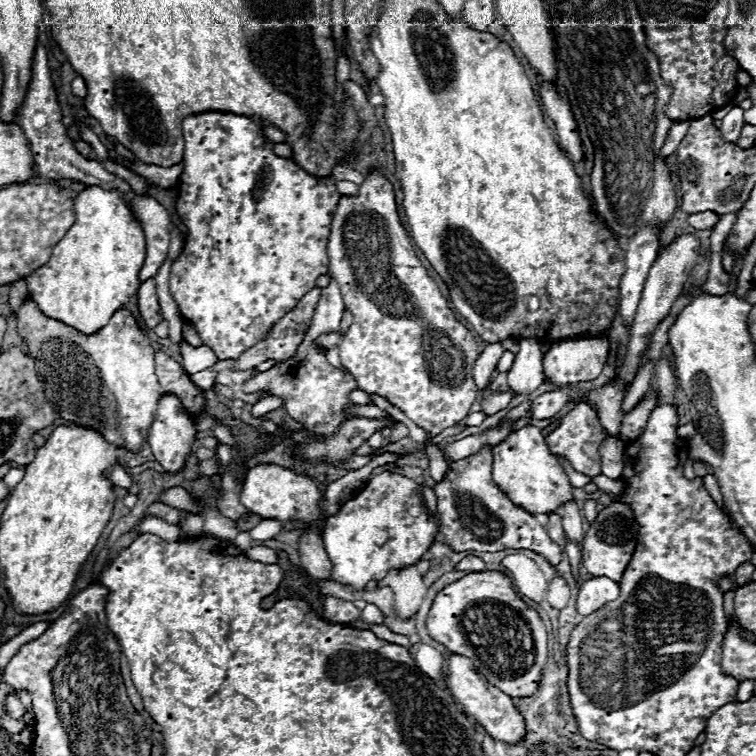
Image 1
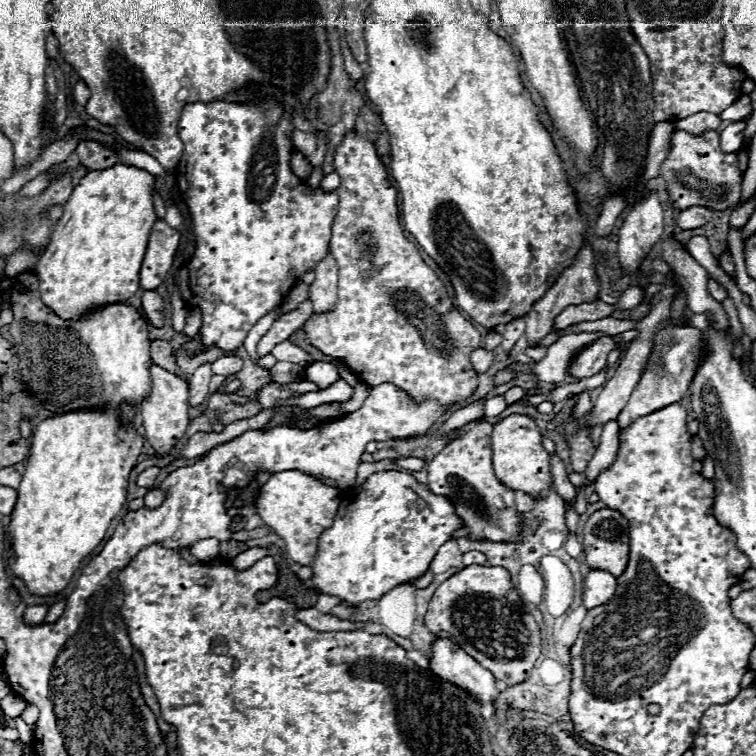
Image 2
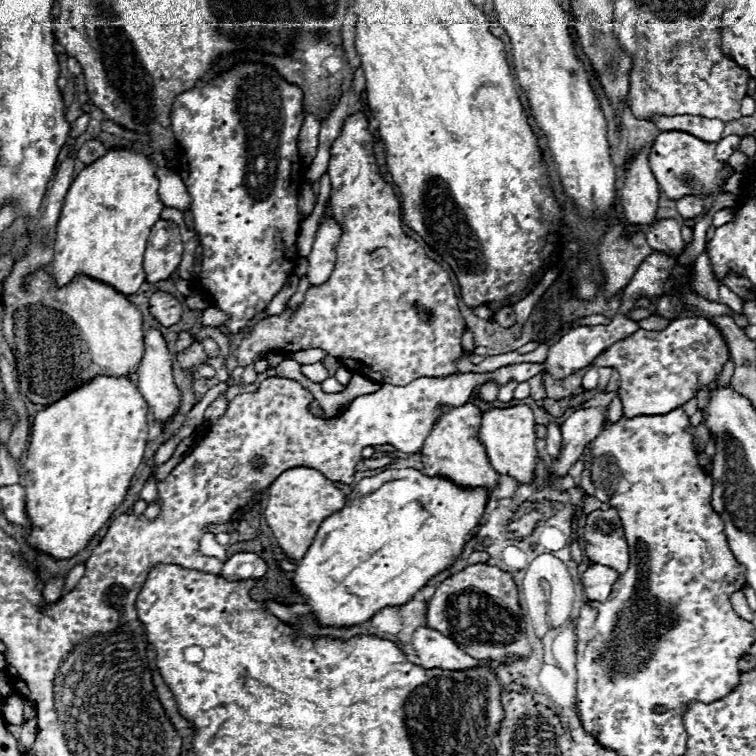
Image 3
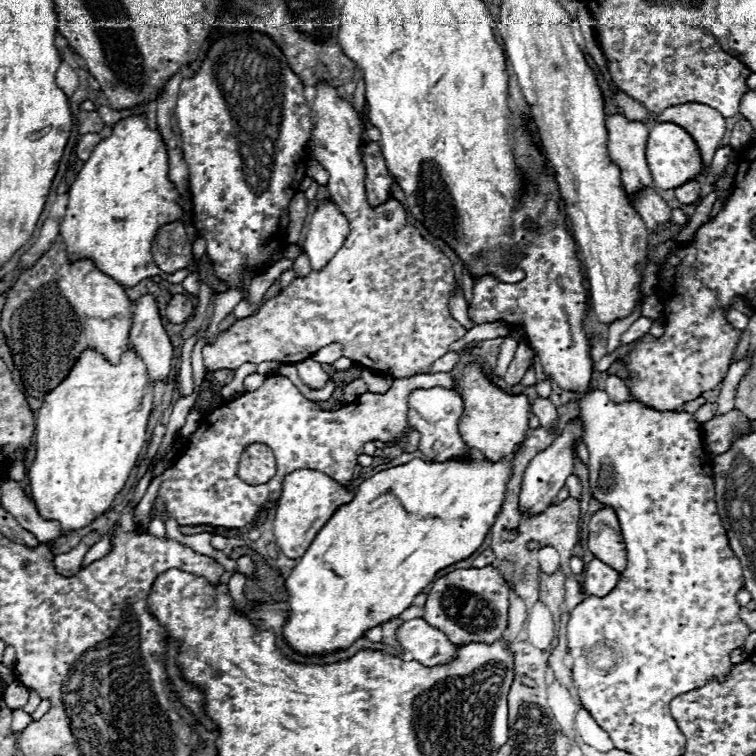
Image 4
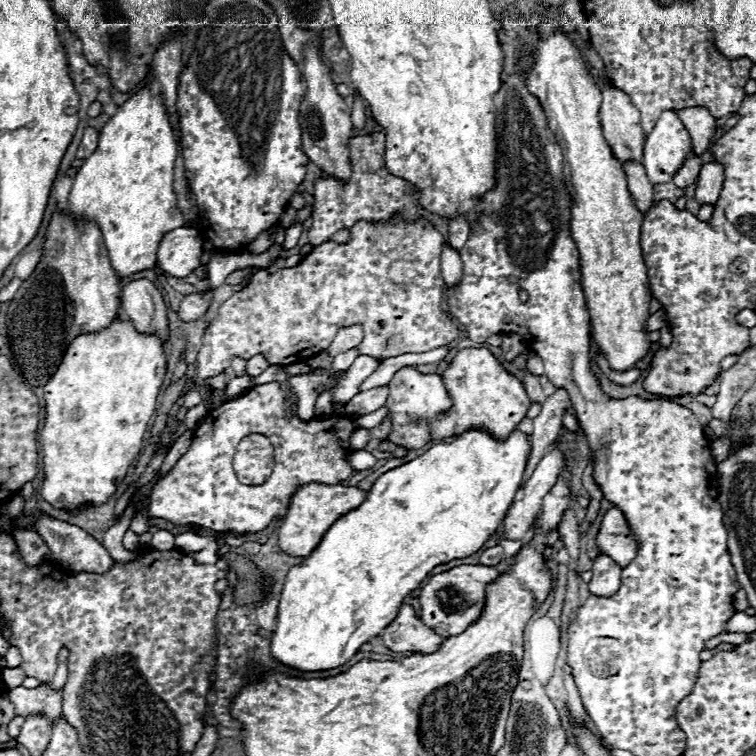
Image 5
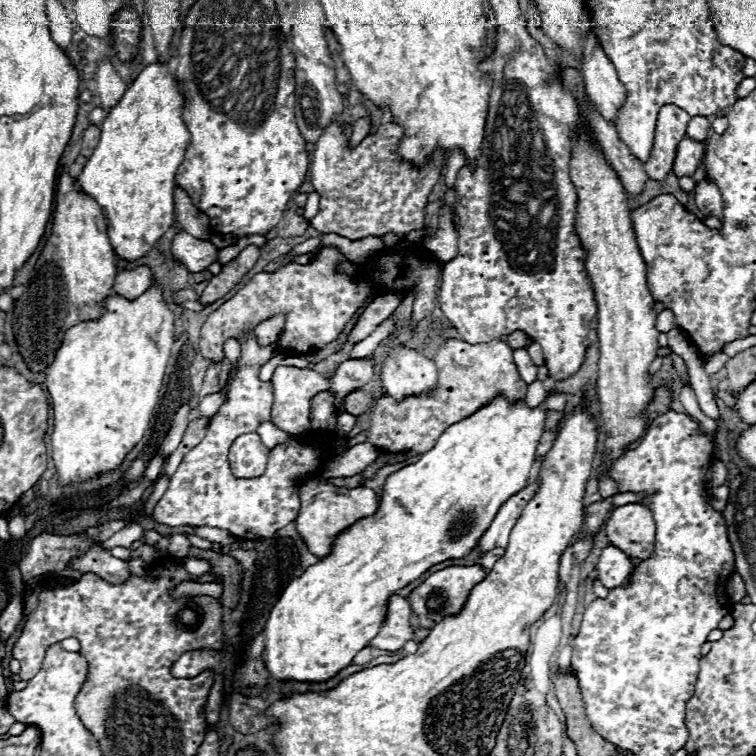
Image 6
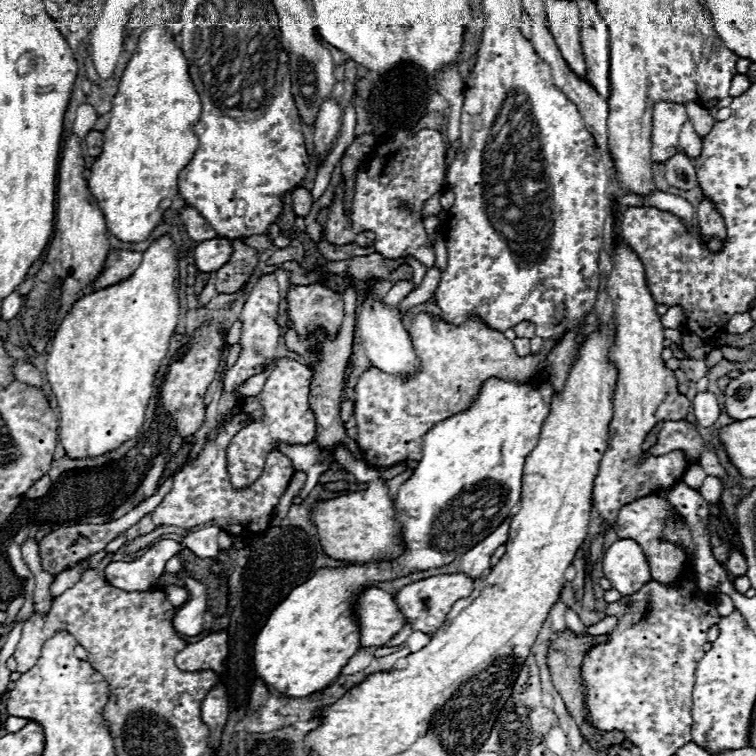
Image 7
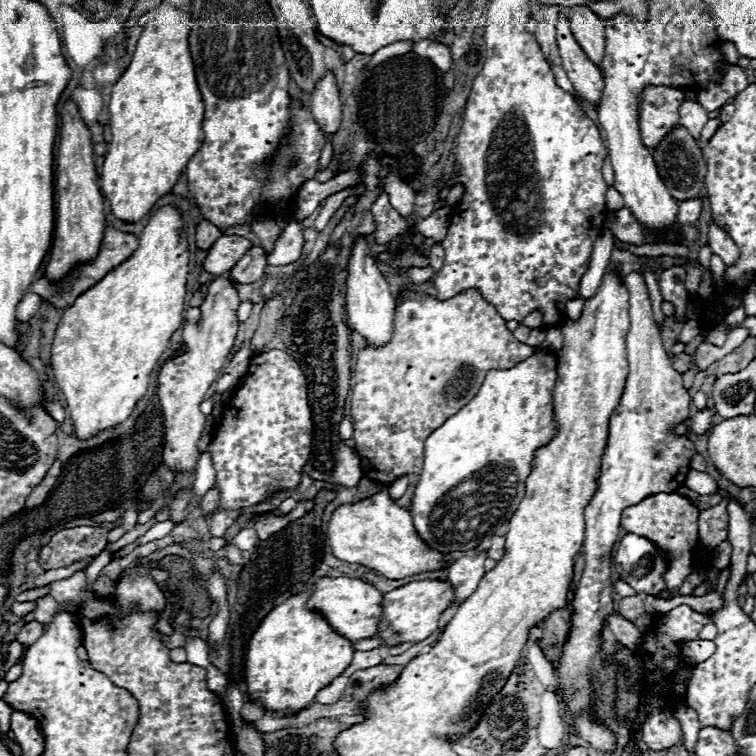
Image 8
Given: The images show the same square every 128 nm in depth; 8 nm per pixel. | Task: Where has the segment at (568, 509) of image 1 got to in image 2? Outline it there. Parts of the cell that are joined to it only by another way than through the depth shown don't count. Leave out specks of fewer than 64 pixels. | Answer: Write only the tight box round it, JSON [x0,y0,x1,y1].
[550,454,576,506]

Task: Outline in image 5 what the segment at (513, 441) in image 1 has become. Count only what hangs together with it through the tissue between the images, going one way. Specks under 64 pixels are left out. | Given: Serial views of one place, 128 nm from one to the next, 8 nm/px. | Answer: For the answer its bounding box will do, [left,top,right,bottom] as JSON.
[432,348,530,440]

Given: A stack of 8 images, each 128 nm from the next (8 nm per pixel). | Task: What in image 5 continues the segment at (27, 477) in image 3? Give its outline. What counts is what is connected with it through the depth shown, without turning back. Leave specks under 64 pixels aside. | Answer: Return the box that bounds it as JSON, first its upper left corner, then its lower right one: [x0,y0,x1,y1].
[40,322,166,512]

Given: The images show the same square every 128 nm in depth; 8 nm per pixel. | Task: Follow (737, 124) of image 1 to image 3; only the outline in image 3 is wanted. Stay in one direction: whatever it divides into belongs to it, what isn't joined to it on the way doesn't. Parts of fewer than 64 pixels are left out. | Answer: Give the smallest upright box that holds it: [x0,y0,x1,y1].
[716,134,742,160]

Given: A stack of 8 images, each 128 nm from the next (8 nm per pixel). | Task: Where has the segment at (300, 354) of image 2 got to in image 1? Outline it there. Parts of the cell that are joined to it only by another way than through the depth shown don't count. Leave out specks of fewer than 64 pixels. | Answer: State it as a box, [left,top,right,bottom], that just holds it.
[190,288,320,390]

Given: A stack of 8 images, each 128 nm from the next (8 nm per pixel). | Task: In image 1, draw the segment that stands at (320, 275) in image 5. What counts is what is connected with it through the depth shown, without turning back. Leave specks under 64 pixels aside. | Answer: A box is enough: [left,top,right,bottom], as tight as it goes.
[316,170,478,444]

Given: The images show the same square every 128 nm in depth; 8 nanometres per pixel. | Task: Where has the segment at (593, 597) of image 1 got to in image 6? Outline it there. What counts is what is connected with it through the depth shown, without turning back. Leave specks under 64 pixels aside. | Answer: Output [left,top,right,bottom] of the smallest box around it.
[596,546,632,590]

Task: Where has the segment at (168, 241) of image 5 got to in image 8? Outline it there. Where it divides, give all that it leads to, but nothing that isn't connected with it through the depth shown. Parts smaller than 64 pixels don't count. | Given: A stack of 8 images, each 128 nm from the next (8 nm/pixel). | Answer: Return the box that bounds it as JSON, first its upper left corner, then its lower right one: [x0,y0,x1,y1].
[204,236,252,276]

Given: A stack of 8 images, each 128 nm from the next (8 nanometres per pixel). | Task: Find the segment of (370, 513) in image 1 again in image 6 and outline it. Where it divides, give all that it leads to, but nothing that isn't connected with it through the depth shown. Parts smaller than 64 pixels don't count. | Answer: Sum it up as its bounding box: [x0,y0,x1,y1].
[264,398,546,682]

